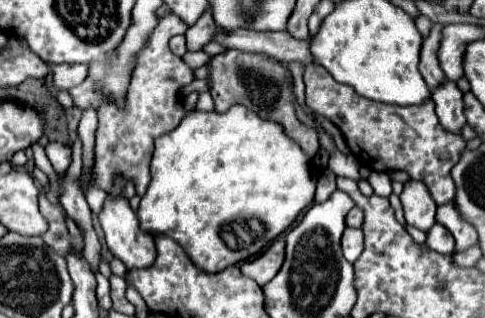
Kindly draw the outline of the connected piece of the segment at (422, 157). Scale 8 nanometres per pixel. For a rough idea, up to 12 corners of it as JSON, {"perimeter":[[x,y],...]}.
{"perimeter":[[305,67],[307,107],[373,171],[405,171],[437,205],[465,139],[431,99],[377,103]]}

